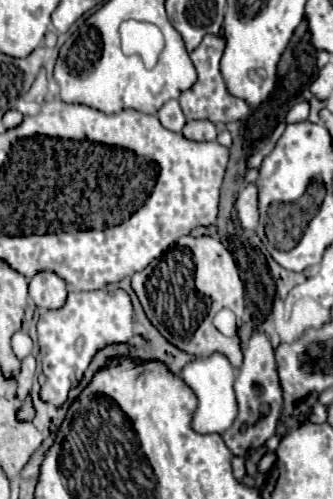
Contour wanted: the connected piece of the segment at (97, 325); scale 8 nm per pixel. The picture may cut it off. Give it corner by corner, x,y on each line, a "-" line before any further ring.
125,290
105,292
69,292
67,302
59,310
43,310
37,322
39,348
43,352
43,374
47,382
41,386
41,398
61,406
69,388
75,386
93,354
105,344
127,342
133,336
133,306

